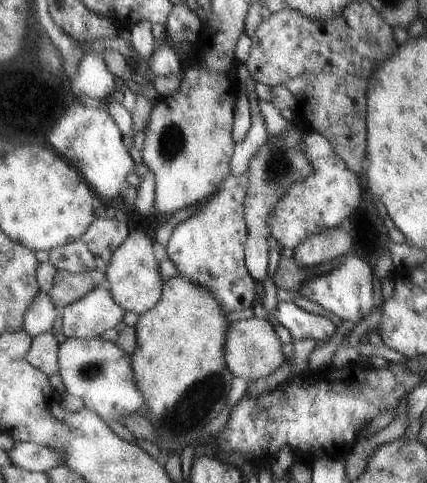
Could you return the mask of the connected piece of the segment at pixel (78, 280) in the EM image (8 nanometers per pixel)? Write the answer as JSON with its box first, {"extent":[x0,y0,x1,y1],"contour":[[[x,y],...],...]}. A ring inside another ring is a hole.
{"extent":[48,270,109,310],"contour":[[[93,270],[85,273],[57,271],[53,288],[48,296],[55,308],[61,310],[66,305],[75,303],[78,299],[97,288],[108,288],[109,282],[105,271]]]}

